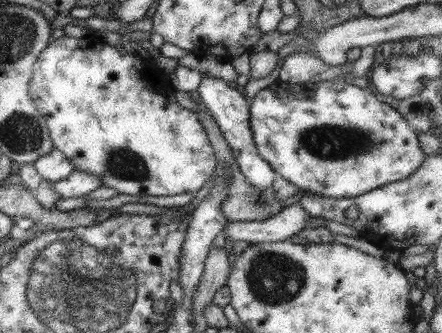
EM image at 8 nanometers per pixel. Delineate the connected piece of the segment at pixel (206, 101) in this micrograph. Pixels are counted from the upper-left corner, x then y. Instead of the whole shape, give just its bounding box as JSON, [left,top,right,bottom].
[196,73,277,190]

